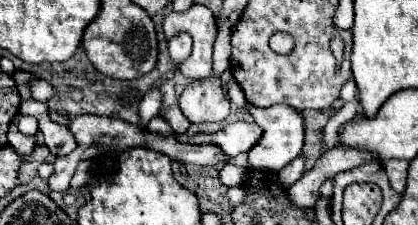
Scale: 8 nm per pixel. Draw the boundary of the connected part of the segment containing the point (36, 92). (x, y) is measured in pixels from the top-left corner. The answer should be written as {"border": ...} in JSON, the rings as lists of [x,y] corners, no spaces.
{"border":[[[34,80],[34,82],[30,82],[30,96],[34,100],[46,102],[52,94],[54,94],[54,88],[46,80]]]}

